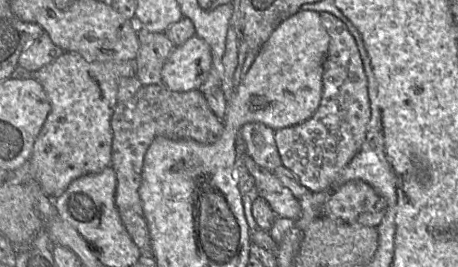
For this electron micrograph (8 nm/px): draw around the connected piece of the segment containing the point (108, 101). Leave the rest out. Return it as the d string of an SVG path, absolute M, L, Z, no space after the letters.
M65 52L63 55L61 55L57 59L55 59L54 61L52 61L51 63L47 64L42 69L34 73L34 77L42 84L49 97L51 103L51 111L35 141L30 162L32 165L32 173L34 177L41 185L43 191L52 199L58 198L75 179L86 174L101 172L107 166L111 165L113 150L113 131L111 127L111 119L118 103L118 80L120 77L124 77L123 75L118 75L113 70L113 64L114 63L90 61L77 52Z

